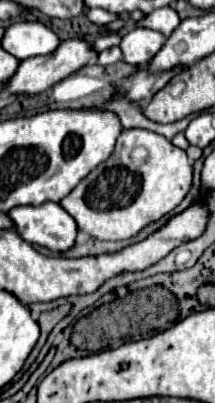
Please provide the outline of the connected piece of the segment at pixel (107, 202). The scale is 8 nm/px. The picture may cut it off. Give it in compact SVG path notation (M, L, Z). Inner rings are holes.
M132 128L132 130L122 130L122 134L118 136L118 142L116 142L116 148L114 148L112 156L110 156L106 162L102 162L96 170L92 170L92 172L90 172L90 174L60 202L60 206L76 220L76 224L78 224L80 230L92 234L94 238L98 238L98 240L126 240L126 238L132 238L132 236L140 234L146 226L158 222L158 220L164 218L166 214L170 214L170 212L186 198L186 194L190 192L190 188L192 188L192 164L190 164L186 152L184 152L182 148L176 148L170 140L162 138L160 134L154 134L154 132L150 132L150 130L134 130L134 128Z

